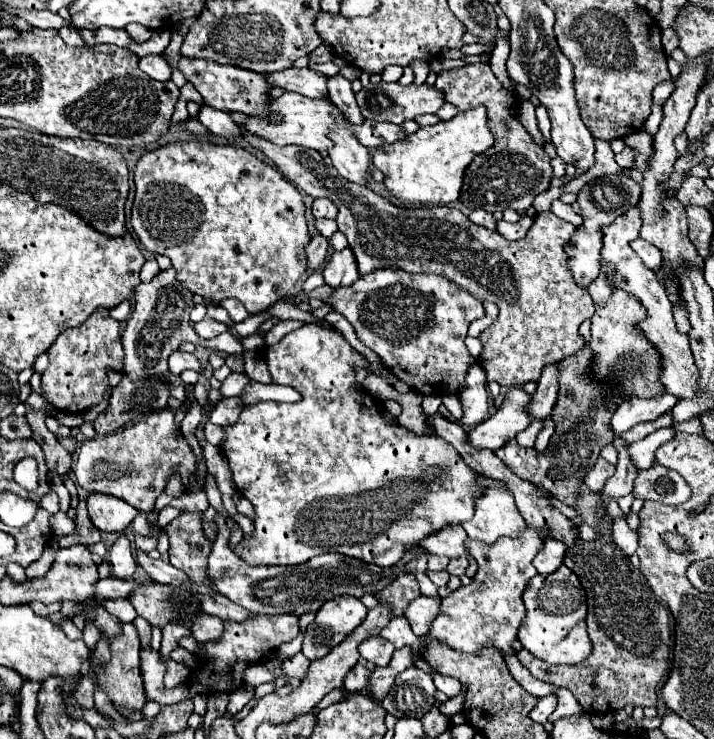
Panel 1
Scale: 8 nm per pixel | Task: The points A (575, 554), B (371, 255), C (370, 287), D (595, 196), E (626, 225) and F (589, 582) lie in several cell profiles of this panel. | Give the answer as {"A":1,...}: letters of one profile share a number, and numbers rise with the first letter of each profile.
{"A":1,"B":2,"C":3,"D":4,"E":5,"F":1}

